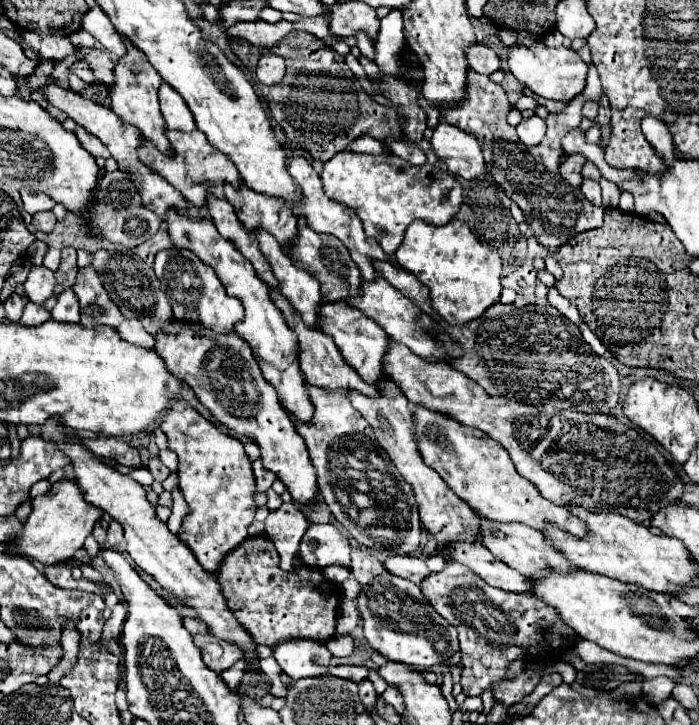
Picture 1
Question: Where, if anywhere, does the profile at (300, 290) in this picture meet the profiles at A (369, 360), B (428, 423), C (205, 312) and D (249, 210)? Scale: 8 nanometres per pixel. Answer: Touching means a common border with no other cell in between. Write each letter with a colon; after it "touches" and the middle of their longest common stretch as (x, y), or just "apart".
A: touches (317, 312)
B: apart
C: apart
D: touches (272, 235)

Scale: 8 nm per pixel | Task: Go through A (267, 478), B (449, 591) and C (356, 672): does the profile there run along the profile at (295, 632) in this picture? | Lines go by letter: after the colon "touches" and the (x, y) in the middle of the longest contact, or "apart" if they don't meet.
A: apart
B: apart
C: apart

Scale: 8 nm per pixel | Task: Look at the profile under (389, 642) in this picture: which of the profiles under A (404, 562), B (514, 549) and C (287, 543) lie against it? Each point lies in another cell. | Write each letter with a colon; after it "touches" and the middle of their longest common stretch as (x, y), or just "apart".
A: touches (399, 576)
B: apart
C: apart

